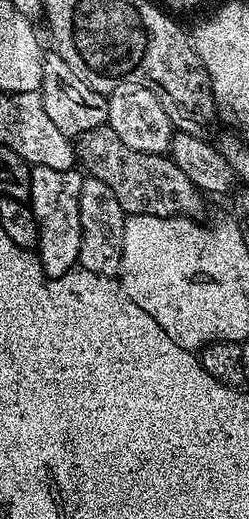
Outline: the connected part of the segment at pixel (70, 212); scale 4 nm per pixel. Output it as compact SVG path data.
M34 165L31 169L31 194L29 203L33 214L39 223L39 247L37 249L38 263L42 264L44 273L48 277L58 278L70 272L79 263L81 250L81 214L79 213L79 199L83 176L78 171L49 170L49 166Z

